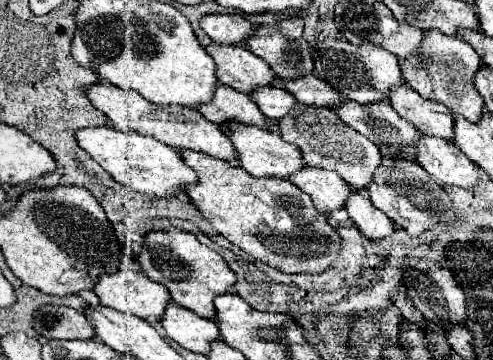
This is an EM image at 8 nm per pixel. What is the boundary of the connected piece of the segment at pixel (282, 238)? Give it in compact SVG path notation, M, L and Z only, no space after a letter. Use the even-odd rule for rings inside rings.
M182 150L180 156L198 176L196 184L186 186L190 202L228 242L288 274L318 274L330 268L342 238L326 222L326 216L314 208L306 192L284 178L248 176L240 166L208 154Z

